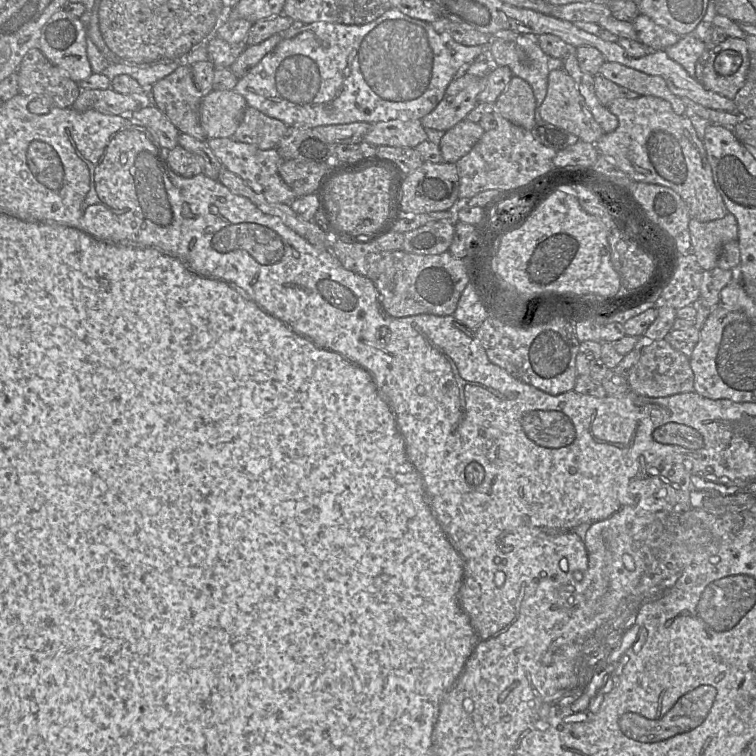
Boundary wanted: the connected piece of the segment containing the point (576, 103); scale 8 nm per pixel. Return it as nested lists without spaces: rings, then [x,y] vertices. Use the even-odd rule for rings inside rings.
[[[563,68],[550,71],[547,94],[540,106],[542,120],[577,136],[579,140],[595,144],[605,134],[588,109],[574,79]]]

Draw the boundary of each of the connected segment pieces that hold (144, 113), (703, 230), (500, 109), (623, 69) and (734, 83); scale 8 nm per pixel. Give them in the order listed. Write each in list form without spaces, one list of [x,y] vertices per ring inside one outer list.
[[[145,102],[141,108],[131,112],[128,118],[149,129],[164,150],[169,151],[179,145],[179,130],[151,102]]]
[[[730,212],[723,218],[710,222],[691,218],[689,232],[692,253],[703,270],[716,267],[722,246],[729,241],[738,240],[737,220]]]
[[[512,77],[494,106],[494,112],[524,129],[531,131],[536,124],[536,99],[533,89],[528,82],[520,77]]]
[[[605,61],[600,67],[599,74],[640,96],[655,96],[668,101],[677,115],[684,115],[687,107],[683,100],[674,95],[665,80],[660,76],[653,76],[629,68],[616,62]]]
[[[728,36],[721,43],[712,43],[711,38],[711,43],[706,45],[709,49],[709,59],[702,76],[703,86],[712,92],[734,100],[738,91],[745,84],[750,66],[746,39]]]

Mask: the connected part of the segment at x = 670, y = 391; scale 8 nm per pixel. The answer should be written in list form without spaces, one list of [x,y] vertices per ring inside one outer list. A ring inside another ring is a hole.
[[[667,339],[647,341],[639,345],[639,359],[627,380],[631,391],[654,398],[694,391],[694,374],[689,357],[674,349]]]

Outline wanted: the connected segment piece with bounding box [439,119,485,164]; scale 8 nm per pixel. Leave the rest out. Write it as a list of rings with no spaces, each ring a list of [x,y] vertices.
[[[467,119],[447,130],[439,144],[444,162],[456,164],[470,152],[484,132],[479,123],[473,123]]]

